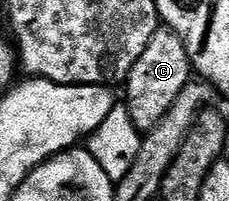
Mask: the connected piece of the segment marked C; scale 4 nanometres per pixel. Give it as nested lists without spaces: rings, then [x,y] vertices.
[[[167,27],[157,28],[150,43],[146,43],[146,51],[138,55],[122,89],[122,94],[124,93],[125,99],[128,100],[126,112],[137,130],[150,130],[163,119],[166,111],[174,107],[174,99],[186,92],[189,80],[193,76],[192,70],[194,64],[188,57],[181,38]]]

